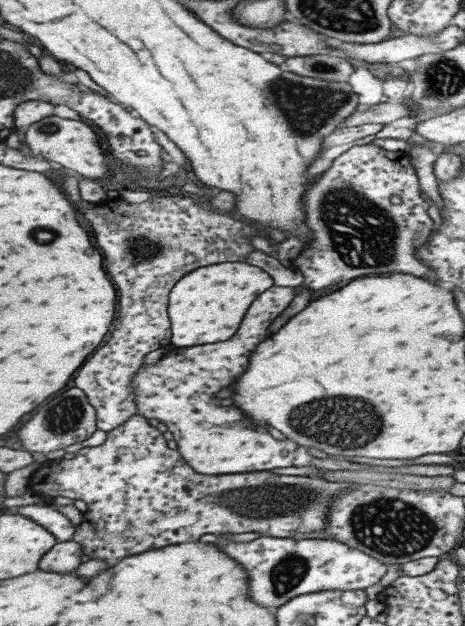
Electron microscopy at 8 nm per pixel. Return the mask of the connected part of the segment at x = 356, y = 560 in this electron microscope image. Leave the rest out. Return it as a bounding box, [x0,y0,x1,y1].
[223,536,387,610]

